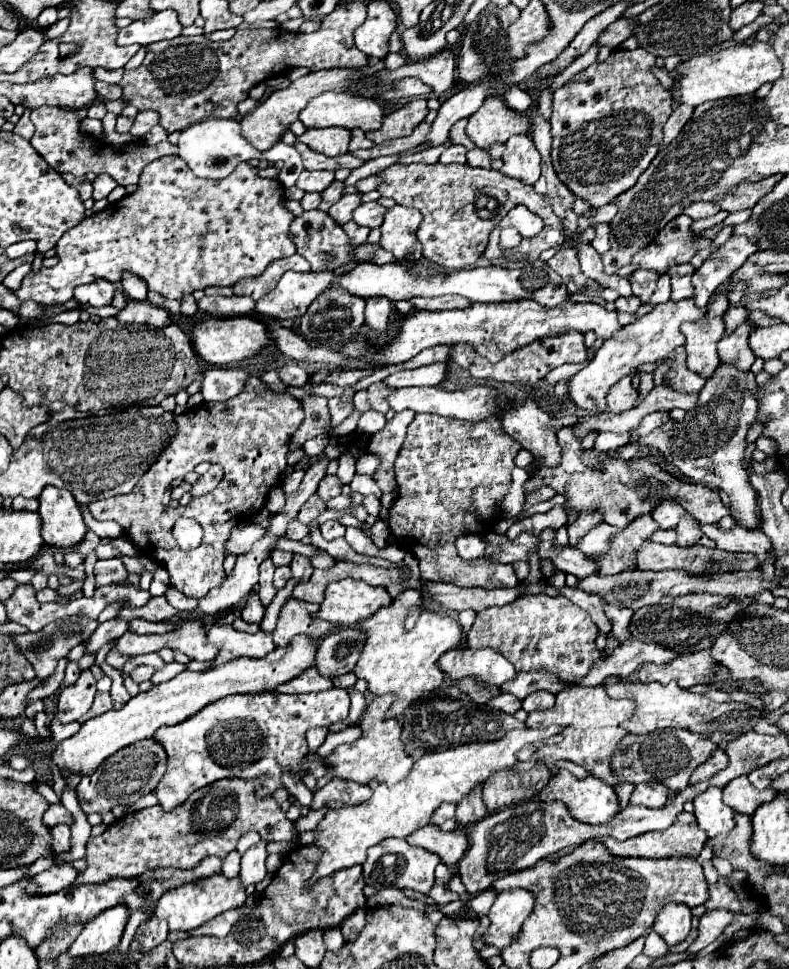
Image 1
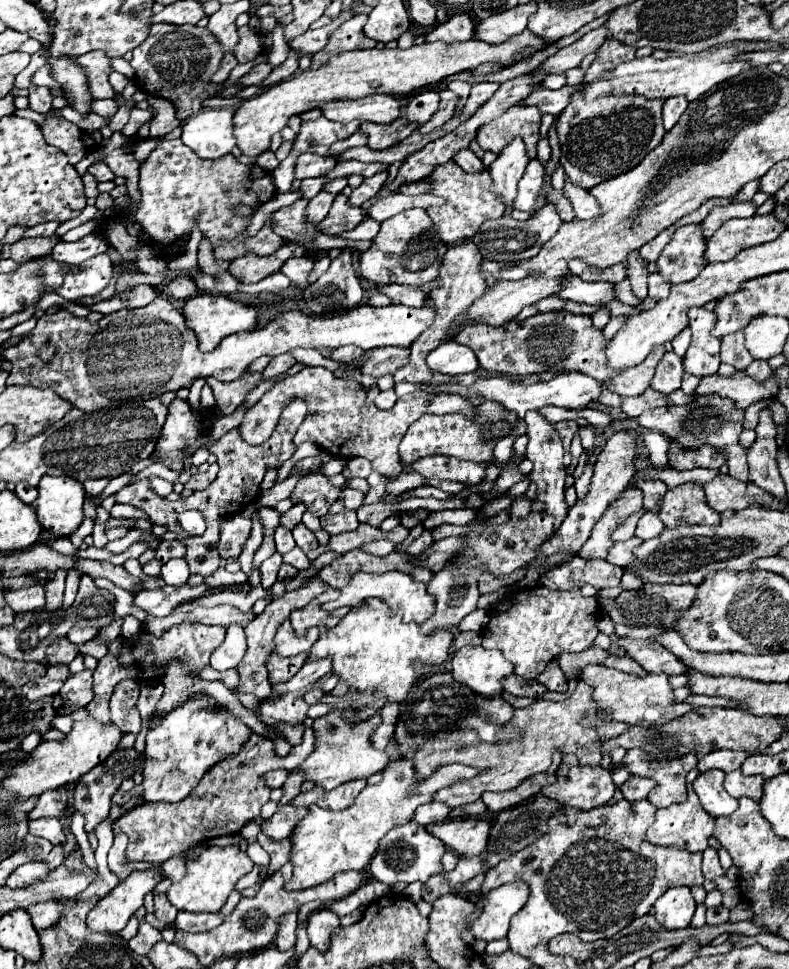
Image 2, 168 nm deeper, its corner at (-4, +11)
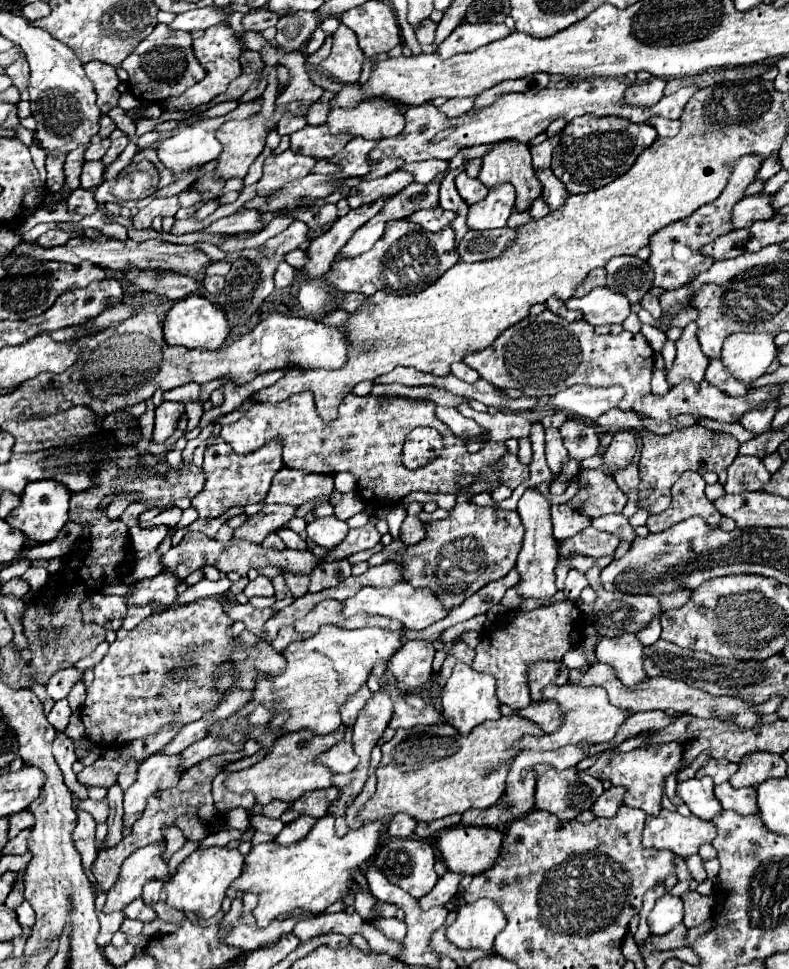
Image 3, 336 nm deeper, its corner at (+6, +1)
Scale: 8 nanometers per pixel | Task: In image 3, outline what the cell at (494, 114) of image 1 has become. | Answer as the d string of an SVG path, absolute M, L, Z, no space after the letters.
M504 140L504 142L492 144L492 148L482 156L482 170L478 174L478 180L488 188L498 186L502 182L512 182L516 188L516 208L520 212L528 210L530 202L542 194L542 186L532 170L530 146L524 142L518 142L518 140Z

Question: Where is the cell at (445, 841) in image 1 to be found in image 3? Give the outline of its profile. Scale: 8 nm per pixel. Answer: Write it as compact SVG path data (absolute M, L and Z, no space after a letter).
M454 826L440 834L438 850L450 872L476 876L488 870L500 854L502 832L474 826Z

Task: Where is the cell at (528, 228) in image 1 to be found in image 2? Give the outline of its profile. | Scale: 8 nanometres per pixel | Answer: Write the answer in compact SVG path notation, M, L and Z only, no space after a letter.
M532 160L522 176L522 180L518 182L518 196L514 202L516 210L524 210L524 212L534 212L534 204L536 204L536 196L538 190L544 182L544 166L540 164L540 160Z

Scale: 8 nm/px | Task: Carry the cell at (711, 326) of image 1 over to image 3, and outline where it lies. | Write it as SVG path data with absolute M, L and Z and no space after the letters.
M690 322L680 340L676 342L676 360L672 370L666 374L668 384L680 384L682 380L692 380L692 382L702 382L704 380L704 372L708 368L708 358L702 354L698 338L696 338L696 322Z

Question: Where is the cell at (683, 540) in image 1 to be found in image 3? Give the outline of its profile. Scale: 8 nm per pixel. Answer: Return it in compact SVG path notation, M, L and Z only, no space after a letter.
M684 472L678 482L672 486L672 504L658 516L648 518L650 532L664 532L670 526L690 518L702 516L712 528L718 528L722 514L712 506L712 502L704 494L704 478L696 472Z

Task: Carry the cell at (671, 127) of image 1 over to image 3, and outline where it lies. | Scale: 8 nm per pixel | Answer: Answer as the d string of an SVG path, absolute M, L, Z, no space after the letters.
M650 116L648 122L658 130L658 136L676 136L680 130L680 120L668 120L664 116Z

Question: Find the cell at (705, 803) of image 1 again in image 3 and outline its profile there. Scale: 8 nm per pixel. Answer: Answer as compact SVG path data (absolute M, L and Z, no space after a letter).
M708 776L680 782L676 794L688 804L690 812L702 820L712 820L722 812L722 806L714 796L714 782Z

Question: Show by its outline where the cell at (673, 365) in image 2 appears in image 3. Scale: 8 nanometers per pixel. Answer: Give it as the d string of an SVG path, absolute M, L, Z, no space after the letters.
M656 368L652 372L652 394L654 396L666 396L670 390L670 384L666 382L666 372L662 368Z

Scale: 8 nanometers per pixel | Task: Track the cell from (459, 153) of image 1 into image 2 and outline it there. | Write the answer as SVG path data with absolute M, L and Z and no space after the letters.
M470 148L460 150L460 152L456 154L454 162L456 162L464 172L482 172L482 168L486 168L486 166L482 164L482 160L480 160Z

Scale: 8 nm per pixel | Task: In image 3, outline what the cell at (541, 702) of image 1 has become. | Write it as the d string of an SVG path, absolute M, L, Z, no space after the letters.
M538 662L528 670L528 682L530 682L530 696L532 702L542 700L542 690L546 686L560 686L568 682L568 668L564 662Z

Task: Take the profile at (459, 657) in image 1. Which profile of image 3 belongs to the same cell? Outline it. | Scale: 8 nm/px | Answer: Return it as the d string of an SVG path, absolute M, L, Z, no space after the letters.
M458 662L452 670L452 676L448 678L446 686L442 688L442 712L450 720L450 724L460 732L468 734L474 726L500 718L500 702L496 698L496 678L492 674L476 672L472 666Z

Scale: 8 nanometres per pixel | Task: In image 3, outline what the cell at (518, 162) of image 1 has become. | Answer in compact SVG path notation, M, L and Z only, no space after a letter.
M510 182L490 188L488 196L468 210L468 228L470 230L488 230L488 228L504 228L508 216L514 210L516 190Z

